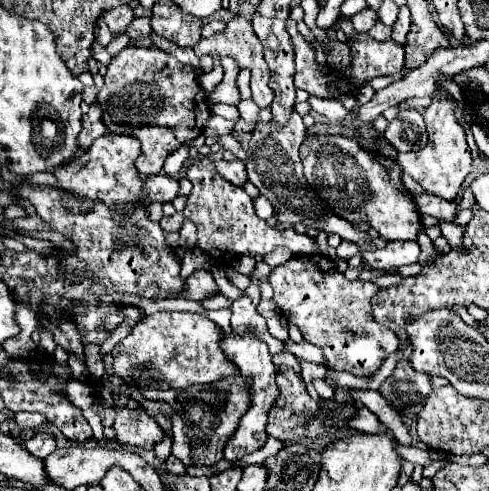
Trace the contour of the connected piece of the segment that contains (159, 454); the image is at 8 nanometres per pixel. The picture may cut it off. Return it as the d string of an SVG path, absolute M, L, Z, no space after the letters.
M166 433L164 443L158 443L158 447L154 448L156 459L160 459L164 463L166 457L170 457L170 447L172 447L172 437Z

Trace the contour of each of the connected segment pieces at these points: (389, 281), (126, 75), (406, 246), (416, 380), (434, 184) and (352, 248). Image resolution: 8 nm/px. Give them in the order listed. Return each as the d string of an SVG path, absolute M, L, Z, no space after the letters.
M380 275L380 277L374 277L372 279L372 283L374 285L380 285L380 289L386 289L390 285L398 285L402 281L404 281L404 277L400 277L400 275Z
M122 49L108 65L104 87L98 91L96 101L102 107L102 121L110 133L138 137L142 143L142 153L136 161L136 169L142 175L160 173L166 157L190 139L200 137L202 125L210 117L206 93L192 67L160 49Z
M390 241L384 249L362 251L366 261L374 269L392 269L392 267L416 263L418 253L420 253L420 247L416 241Z
M400 359L394 373L382 383L380 393L404 413L418 415L428 399L428 393L432 393L430 379L432 377L426 373L416 373L408 359Z
M438 91L434 97L434 103L426 109L424 121L428 127L428 143L418 153L400 153L398 163L416 183L422 185L422 189L430 195L442 197L446 201L454 201L466 175L472 171L472 153L466 143L466 133L458 125L454 117L456 105L450 101L450 95L446 91Z
M342 241L342 245L336 249L336 253L338 253L338 259L342 259L342 261L348 261L350 257L354 257L354 255L360 255L360 247L358 247L356 243Z

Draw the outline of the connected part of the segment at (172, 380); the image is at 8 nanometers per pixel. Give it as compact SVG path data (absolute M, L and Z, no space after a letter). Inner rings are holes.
M154 313L144 317L132 333L114 347L114 373L124 381L128 377L148 389L190 389L194 385L210 385L224 377L238 373L236 365L224 357L220 341L224 339L220 327L198 313ZM144 371L154 377L144 377Z

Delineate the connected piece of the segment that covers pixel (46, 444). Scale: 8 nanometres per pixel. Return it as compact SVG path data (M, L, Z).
M36 433L32 435L28 441L22 443L24 449L28 449L28 453L32 453L34 457L48 457L54 449L56 449L56 441L54 441L54 435L52 433Z

